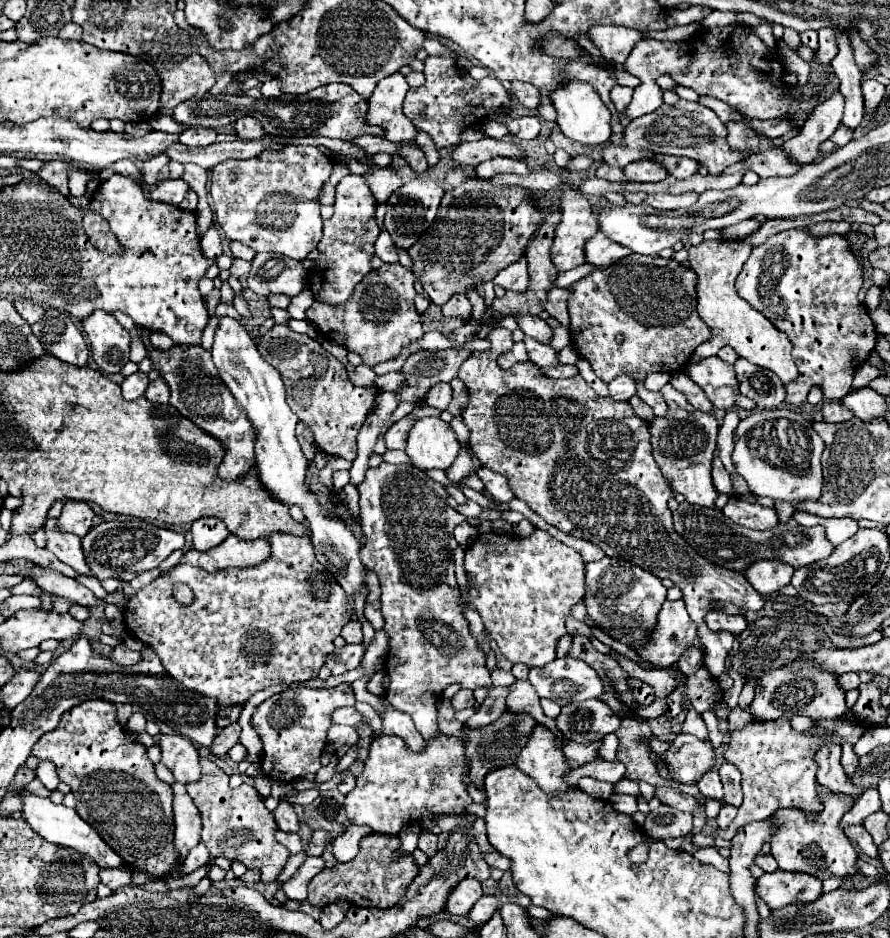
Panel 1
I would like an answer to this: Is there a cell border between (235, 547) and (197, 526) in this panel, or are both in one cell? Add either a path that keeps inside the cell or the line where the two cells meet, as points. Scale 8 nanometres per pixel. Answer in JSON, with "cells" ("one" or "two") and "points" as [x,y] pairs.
{"cells":"two","points":[[193,548],[197,549],[198,551],[209,551],[210,549],[216,548],[216,545],[219,545],[223,540],[226,540],[231,534]]}

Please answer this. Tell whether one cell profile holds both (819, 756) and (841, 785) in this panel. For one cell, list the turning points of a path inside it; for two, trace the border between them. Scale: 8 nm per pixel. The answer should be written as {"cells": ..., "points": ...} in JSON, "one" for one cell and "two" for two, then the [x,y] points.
{"cells":"one","points":[[824,770],[824,779]]}

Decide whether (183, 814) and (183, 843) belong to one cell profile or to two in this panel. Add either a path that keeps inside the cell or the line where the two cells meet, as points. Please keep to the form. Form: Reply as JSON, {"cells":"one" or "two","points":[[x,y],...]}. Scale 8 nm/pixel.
{"cells":"one","points":[[184,829]]}

